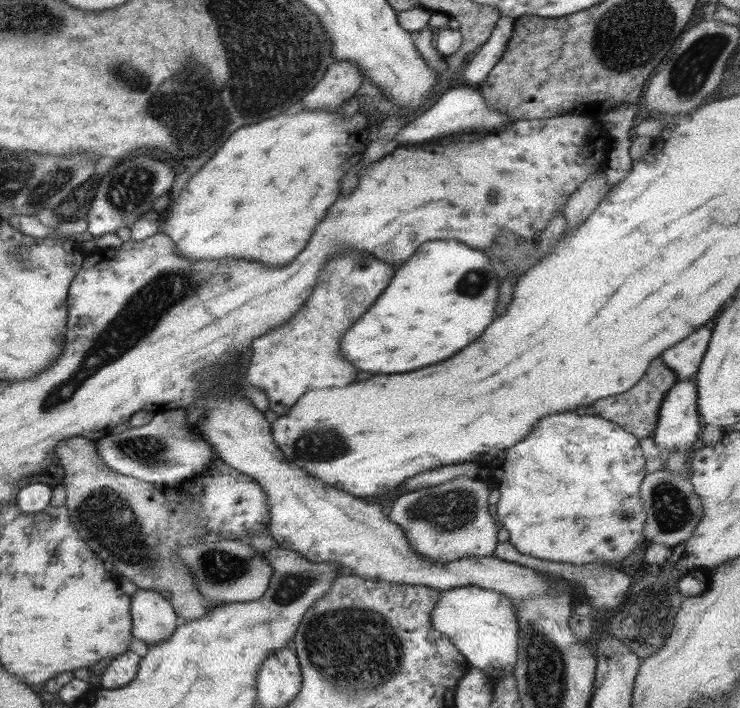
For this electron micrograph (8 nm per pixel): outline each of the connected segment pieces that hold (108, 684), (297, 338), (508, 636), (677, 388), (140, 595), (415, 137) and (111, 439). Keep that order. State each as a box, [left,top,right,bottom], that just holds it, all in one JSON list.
[[100,650,140,690],[245,250,391,417],[431,586,518,680],[649,378,703,453],[130,589,179,645],[394,84,512,146],[95,409,217,488]]

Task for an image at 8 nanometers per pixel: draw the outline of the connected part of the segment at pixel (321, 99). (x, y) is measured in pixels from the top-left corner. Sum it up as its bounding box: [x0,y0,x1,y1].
[303,61,362,110]

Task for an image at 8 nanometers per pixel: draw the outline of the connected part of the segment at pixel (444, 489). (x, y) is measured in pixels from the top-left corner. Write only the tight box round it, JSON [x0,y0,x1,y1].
[386,475,499,564]

